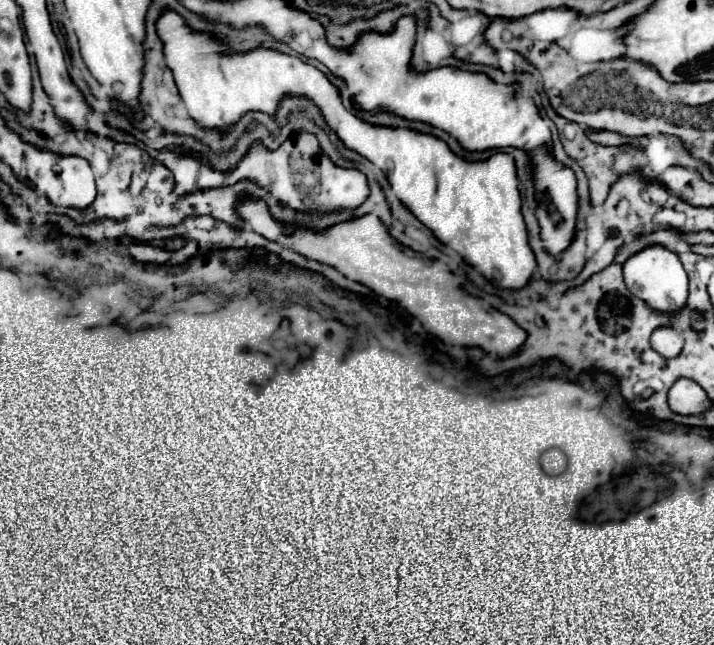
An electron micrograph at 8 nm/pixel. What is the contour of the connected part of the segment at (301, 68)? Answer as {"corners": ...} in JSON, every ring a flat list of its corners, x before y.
{"corners":[[166,9,160,15,160,19,156,21,156,33,164,45,164,61,174,75,176,87,186,103,188,115,192,119,196,119,200,127,226,129,228,125,236,123,248,111,274,113,278,107,278,101,288,93,310,97,322,109,326,123,336,131,336,135,344,141,344,145,348,149,358,151,360,155,370,159,374,165,378,165,384,173,388,173,388,181,394,187,394,193,398,195,398,199,428,229,432,229,434,235,442,243,446,243,454,251,458,251,466,263,476,267,486,279,494,281,502,289,520,289,532,277,534,267,536,267,536,259,534,259,532,249,528,245,526,225,524,225,524,219,520,213,518,179,516,179,514,157,510,153,494,153,486,161,466,161,466,159,460,159,458,155,454,155,450,151,450,147,434,135,426,135,426,133,420,133,414,129,394,129,394,127,386,127,386,125,370,125,344,109,340,91,314,65,308,65,294,55,284,55,276,49,262,47,262,45,254,47,252,51,246,51,246,53,224,53,224,51,228,51,224,41,212,39,208,33,188,27,186,21,182,19,182,15,178,15,172,9]]}

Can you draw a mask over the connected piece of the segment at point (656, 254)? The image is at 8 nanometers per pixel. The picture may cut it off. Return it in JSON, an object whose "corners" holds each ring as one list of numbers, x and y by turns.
{"corners":[[648,245,642,251,634,253,622,267,624,283,642,301,646,301,652,309,658,311,678,311,684,307,688,297,688,277,676,253,664,249,662,245]]}

